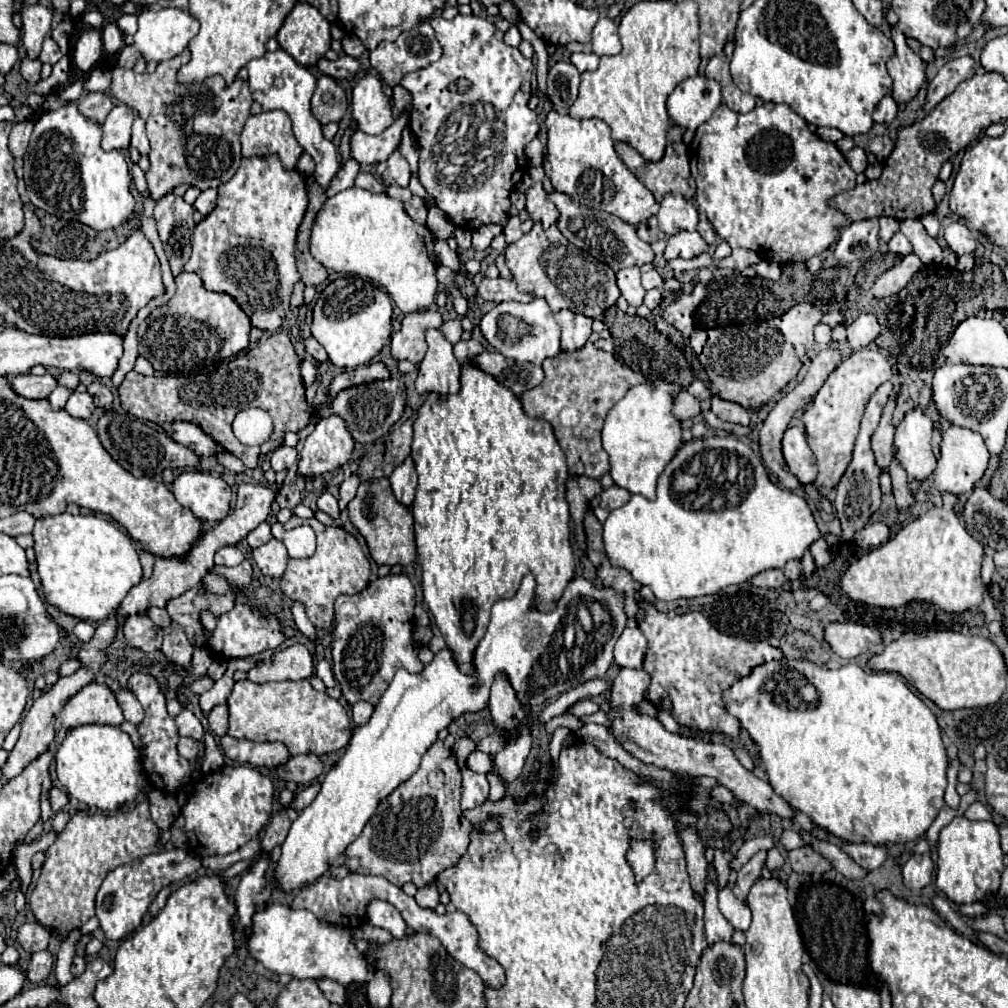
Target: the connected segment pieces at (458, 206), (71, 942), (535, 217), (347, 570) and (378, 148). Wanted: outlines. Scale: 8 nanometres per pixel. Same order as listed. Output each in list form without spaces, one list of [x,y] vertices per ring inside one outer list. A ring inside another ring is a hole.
[[[456,15],[454,19],[444,17],[432,17],[430,25],[436,31],[436,37],[444,49],[442,57],[432,63],[426,69],[418,69],[408,73],[400,85],[412,93],[412,115],[410,115],[410,129],[416,135],[418,147],[420,147],[420,169],[418,177],[424,187],[432,187],[436,179],[436,207],[440,207],[450,221],[460,229],[476,229],[486,223],[506,225],[508,223],[508,211],[510,211],[510,193],[518,179],[528,171],[528,159],[524,155],[524,147],[536,137],[538,133],[538,115],[528,107],[530,99],[531,77],[535,70],[533,62],[514,47],[508,47],[502,41],[502,35],[494,23],[476,17],[476,15]],[[458,79],[470,81],[470,87],[464,93],[452,91],[452,85]],[[480,125],[504,125],[504,137],[502,141],[478,141],[478,127]],[[480,143],[478,153],[474,153],[474,145]],[[464,163],[468,163],[468,181],[452,181],[450,175],[446,175],[446,167],[456,167],[456,173]]]
[[[70,933],[68,939],[64,939],[60,951],[58,951],[58,959],[56,959],[56,979],[58,979],[58,985],[66,985],[70,983],[74,977],[70,973],[70,965],[72,965],[72,957],[74,957],[74,945],[78,943],[80,939],[80,933]]]
[[[542,165],[532,167],[530,175],[532,175],[532,187],[526,191],[526,211],[532,221],[542,223],[542,227],[548,229],[552,223],[556,223],[558,209],[546,199],[546,191],[542,187],[542,179],[544,179]]]
[[[290,517],[284,523],[284,529],[292,531],[294,527],[300,527],[300,525],[310,525],[314,529],[318,537],[318,547],[316,547],[316,553],[308,559],[288,561],[288,569],[282,577],[282,593],[294,601],[300,601],[306,607],[306,615],[316,629],[326,629],[332,625],[332,619],[334,619],[334,599],[342,593],[354,595],[366,589],[370,581],[370,561],[366,559],[358,539],[346,529],[324,525],[316,517],[312,519]]]
[[[402,115],[394,125],[384,129],[380,135],[366,135],[358,129],[352,137],[352,157],[362,165],[386,161],[396,151],[400,143],[400,133],[406,125],[408,125],[408,117]]]

